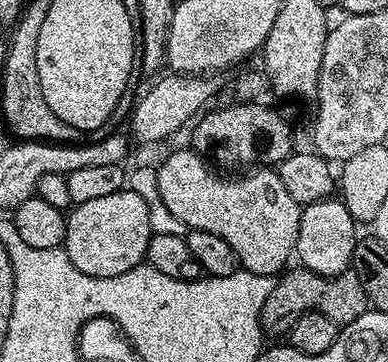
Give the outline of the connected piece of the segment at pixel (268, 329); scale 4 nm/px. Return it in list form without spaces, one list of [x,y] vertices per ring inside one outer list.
[[[294,264],[277,279],[272,296],[268,296],[264,304],[262,329],[267,335],[285,335],[292,328],[292,324],[296,324],[296,320],[300,320],[300,316],[305,314],[323,314],[341,328],[366,313],[369,306],[364,284],[360,284],[360,276],[356,276],[353,269],[329,278],[312,272],[307,266]]]

